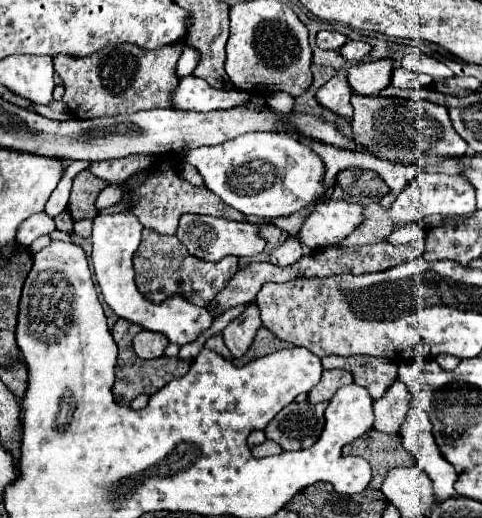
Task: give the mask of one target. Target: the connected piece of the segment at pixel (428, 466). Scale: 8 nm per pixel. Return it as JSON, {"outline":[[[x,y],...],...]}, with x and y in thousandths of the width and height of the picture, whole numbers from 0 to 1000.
{"outline":[[[853,788],[844,795],[844,807],[832,819],[832,857],[844,873],[853,873],[865,888],[865,896],[894,919],[902,954],[915,965],[927,965],[944,954],[944,927],[948,907],[919,884],[911,861],[898,849],[894,815],[882,795]]]}

